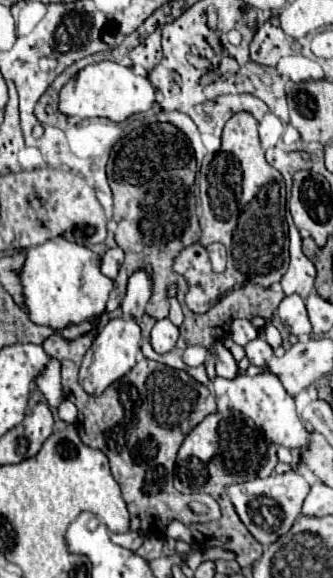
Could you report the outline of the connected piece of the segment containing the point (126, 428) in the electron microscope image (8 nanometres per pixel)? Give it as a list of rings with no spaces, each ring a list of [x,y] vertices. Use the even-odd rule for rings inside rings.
[[[81,335],[75,341],[49,337],[43,343],[45,353],[61,363],[65,397],[79,409],[75,427],[81,441],[93,449],[101,449],[109,457],[111,473],[121,487],[129,513],[141,517],[141,531],[145,535],[163,535],[167,523],[173,519],[179,519],[185,525],[219,519],[219,505],[213,497],[209,497],[209,513],[197,515],[189,509],[191,497],[175,491],[173,487],[173,463],[183,439],[193,427],[197,427],[209,413],[217,409],[209,387],[195,381],[185,371],[141,359],[125,377],[103,391],[103,395],[93,397],[87,395],[77,381],[77,371],[89,347],[89,335]]]

